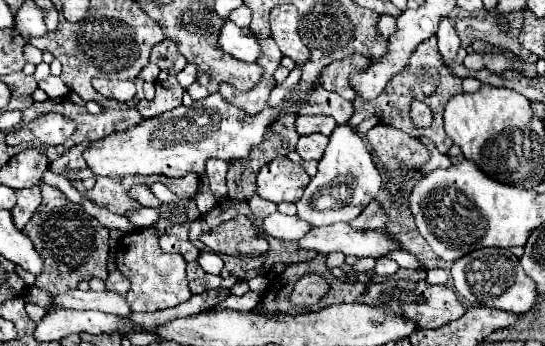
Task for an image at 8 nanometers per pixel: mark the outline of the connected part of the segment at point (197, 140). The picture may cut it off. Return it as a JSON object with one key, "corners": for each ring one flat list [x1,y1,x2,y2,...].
{"corners":[[216,92,208,98,192,102,192,106,178,106,162,116,142,120,142,124,136,124,126,132,116,132,114,136,106,136,102,140,92,142,84,150,84,160,96,176,164,174,168,178,182,178,188,172,196,172,200,176,196,204,200,212,206,214,206,210,212,210,212,206,216,204,216,198,206,179,206,166,204,166,206,160,208,158,220,158,220,160,246,158,250,148,262,142,264,132,268,130,270,122,276,120,280,108,292,114,298,114,300,96,302,92,294,92,292,100,280,102,278,108,264,108,260,114,252,118,244,114,240,108,236,108,234,104,224,102,222,96]]}

